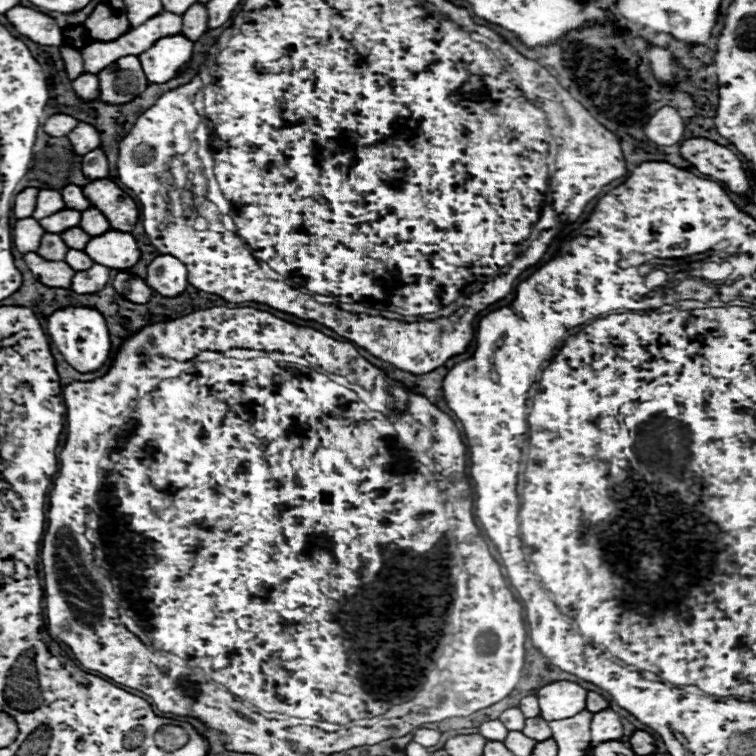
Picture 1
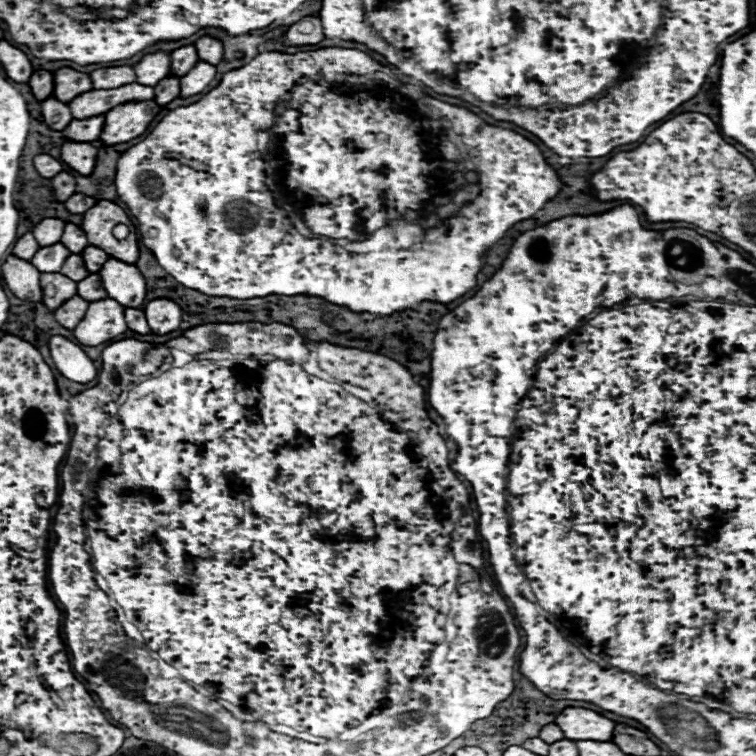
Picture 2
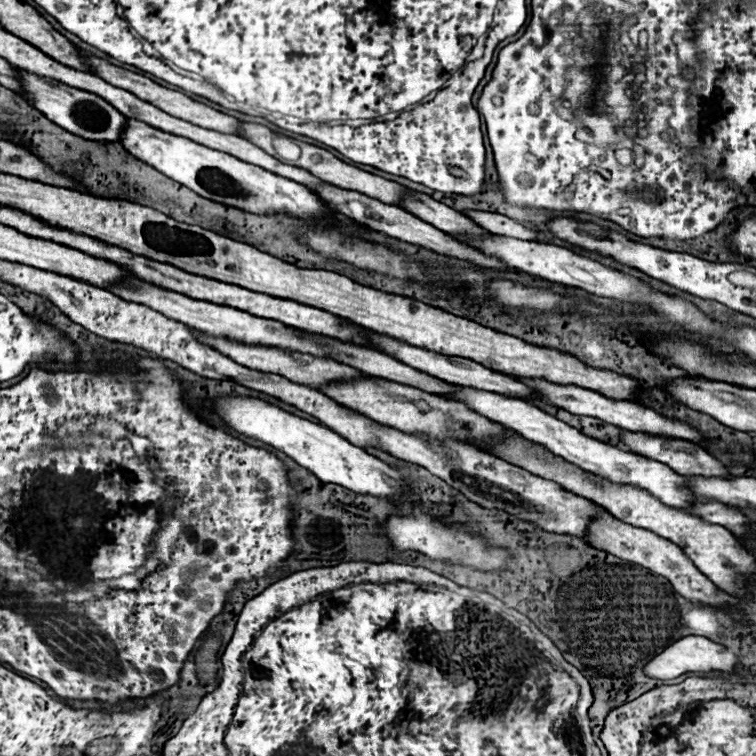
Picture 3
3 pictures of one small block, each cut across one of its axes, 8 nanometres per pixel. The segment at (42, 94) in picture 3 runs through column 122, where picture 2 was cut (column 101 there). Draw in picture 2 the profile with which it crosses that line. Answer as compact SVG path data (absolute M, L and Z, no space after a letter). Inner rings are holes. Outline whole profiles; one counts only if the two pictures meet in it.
M96 116L88 120L72 120L62 134L70 142L94 142L100 138L102 126L104 126L104 116Z

